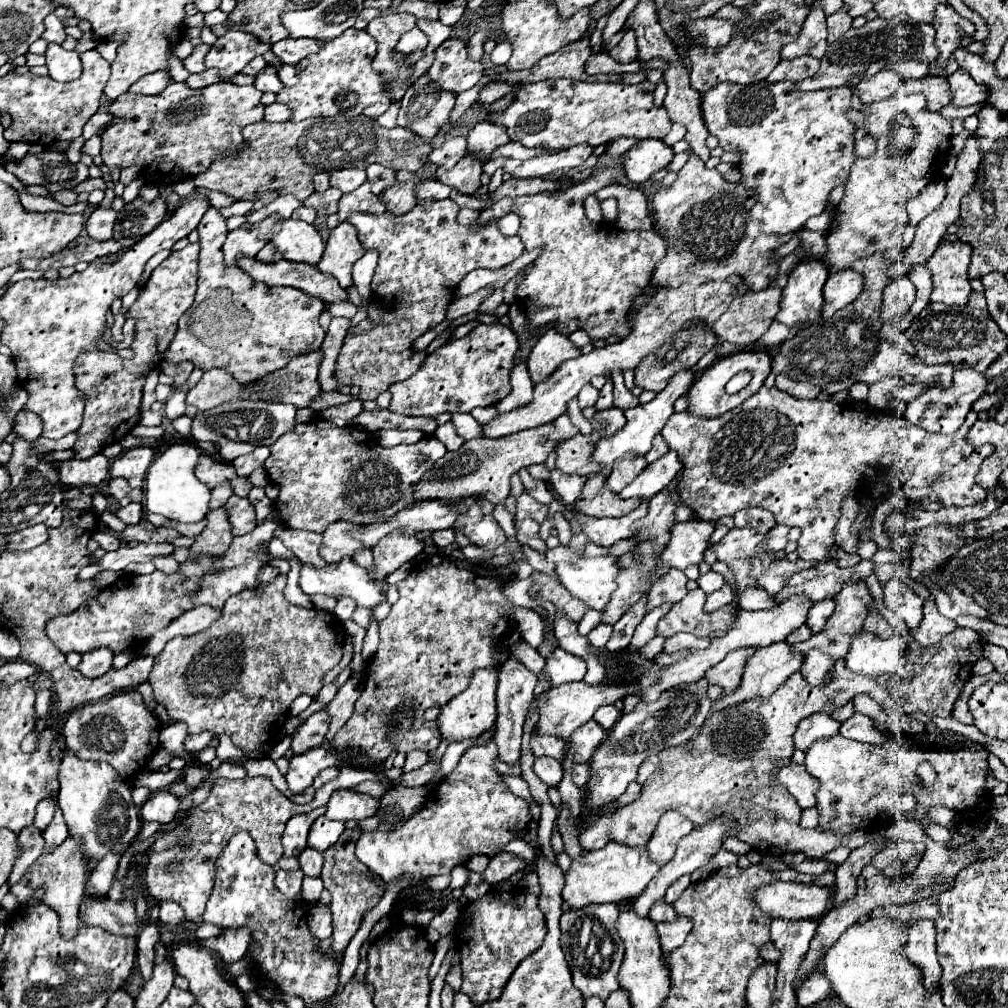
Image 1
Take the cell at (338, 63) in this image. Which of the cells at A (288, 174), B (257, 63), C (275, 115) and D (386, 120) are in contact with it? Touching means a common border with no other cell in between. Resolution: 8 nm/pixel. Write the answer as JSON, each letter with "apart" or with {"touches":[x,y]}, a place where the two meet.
{"A":{"touches":[333,116]},"B":"apart","C":{"touches":[287,106]},"D":{"touches":[385,111]}}

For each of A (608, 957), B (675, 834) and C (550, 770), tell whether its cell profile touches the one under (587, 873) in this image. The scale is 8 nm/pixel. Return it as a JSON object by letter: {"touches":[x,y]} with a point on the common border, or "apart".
{"A":{"touches":[596,904]},"B":{"touches":[651,857]},"C":"apart"}

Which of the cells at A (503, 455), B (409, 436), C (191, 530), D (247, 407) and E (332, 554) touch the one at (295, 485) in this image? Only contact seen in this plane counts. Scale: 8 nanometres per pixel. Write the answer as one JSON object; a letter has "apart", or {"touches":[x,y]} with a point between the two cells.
{"A":{"touches":[425,473]},"B":{"touches":[401,443]},"C":"apart","D":{"touches":[284,433]},"E":{"touches":[342,520]}}

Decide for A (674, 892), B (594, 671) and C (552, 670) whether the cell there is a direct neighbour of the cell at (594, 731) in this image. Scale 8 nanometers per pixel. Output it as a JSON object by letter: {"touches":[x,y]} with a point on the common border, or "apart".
{"A":"apart","B":"apart","C":"apart"}

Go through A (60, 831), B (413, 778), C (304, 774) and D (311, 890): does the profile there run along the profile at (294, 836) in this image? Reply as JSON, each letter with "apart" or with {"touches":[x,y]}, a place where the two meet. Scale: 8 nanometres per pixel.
{"A":"apart","B":"apart","C":"apart","D":"apart"}

